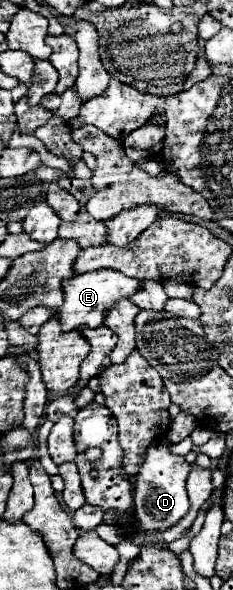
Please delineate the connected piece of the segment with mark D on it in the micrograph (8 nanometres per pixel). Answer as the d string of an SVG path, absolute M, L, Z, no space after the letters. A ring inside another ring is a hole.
M167 438L157 440L155 444L151 444L151 448L147 448L145 460L135 476L135 486L133 486L135 518L137 518L139 530L163 532L163 530L175 526L187 514L189 498L187 498L187 490L185 490L185 480L187 480L189 470L191 470L191 466L185 462L183 456L171 454Z

